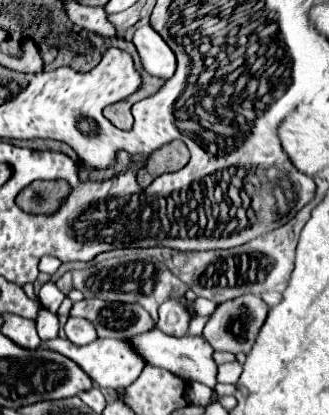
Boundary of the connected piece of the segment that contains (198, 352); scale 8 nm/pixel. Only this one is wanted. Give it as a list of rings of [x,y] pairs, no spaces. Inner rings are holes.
[[[157,328],[143,332],[139,336],[131,338],[131,344],[137,348],[137,352],[147,360],[147,364],[151,366],[159,366],[163,370],[173,372],[175,376],[187,380],[187,382],[201,382],[209,388],[213,388],[217,384],[215,376],[217,376],[217,364],[213,360],[213,348],[211,344],[207,344],[207,340],[203,336],[169,336],[165,332],[159,332]]]

